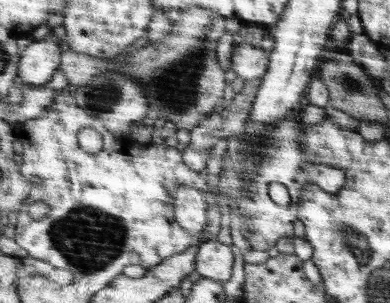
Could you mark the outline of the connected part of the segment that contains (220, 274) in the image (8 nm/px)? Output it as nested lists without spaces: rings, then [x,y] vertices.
[[[207,240],[199,250],[196,271],[202,278],[223,284],[232,277],[233,263],[234,256],[229,246],[217,240]]]

